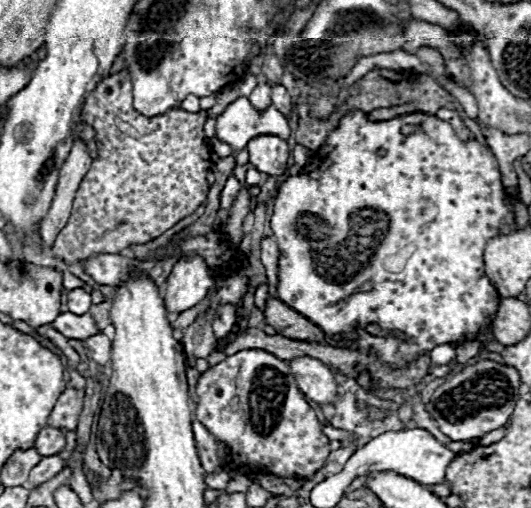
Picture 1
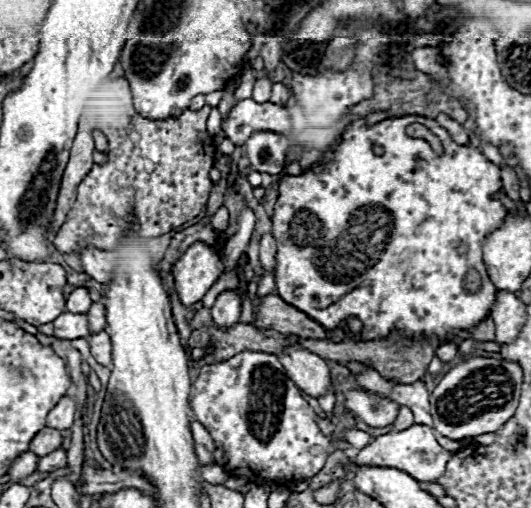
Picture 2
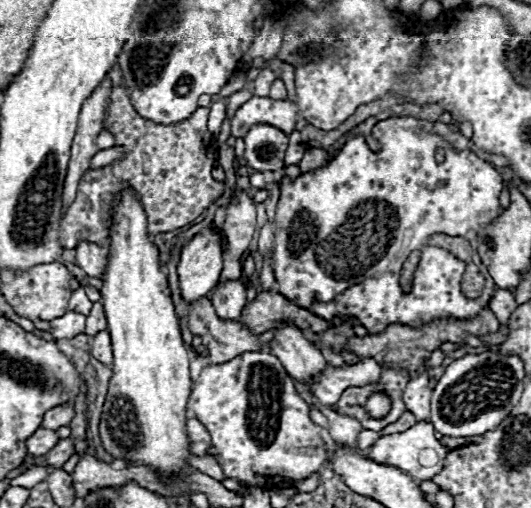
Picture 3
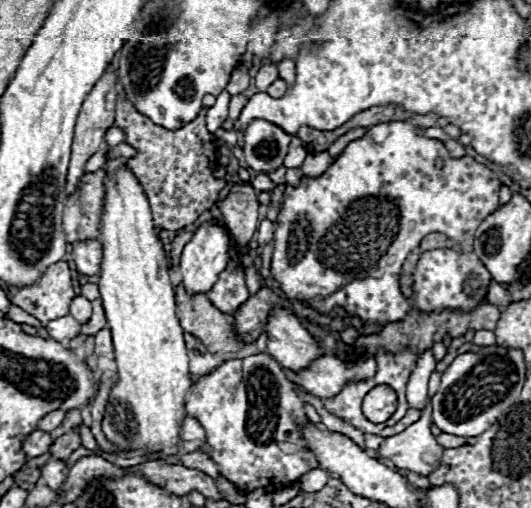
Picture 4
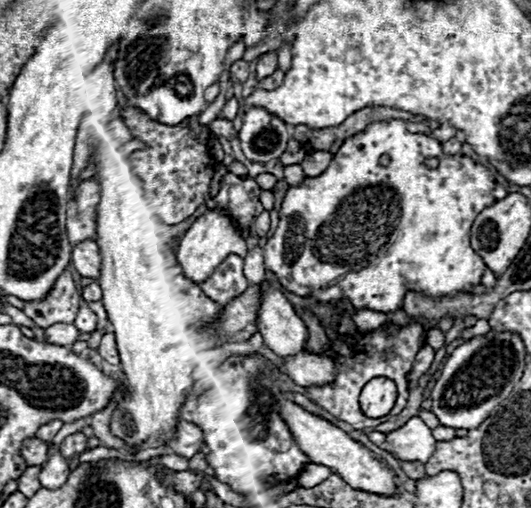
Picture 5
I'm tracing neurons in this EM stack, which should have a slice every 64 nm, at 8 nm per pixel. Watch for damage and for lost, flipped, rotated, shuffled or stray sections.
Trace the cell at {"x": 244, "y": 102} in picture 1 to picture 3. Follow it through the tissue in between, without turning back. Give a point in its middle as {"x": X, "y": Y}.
{"x": 462, "y": 66}

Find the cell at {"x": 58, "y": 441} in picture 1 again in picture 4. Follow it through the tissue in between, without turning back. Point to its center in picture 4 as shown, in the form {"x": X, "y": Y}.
{"x": 37, "y": 444}

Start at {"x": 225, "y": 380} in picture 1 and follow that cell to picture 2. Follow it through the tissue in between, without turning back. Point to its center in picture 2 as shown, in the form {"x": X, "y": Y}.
{"x": 254, "y": 411}

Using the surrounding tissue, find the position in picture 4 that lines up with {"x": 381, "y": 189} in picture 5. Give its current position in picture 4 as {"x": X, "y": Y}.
{"x": 384, "y": 194}

